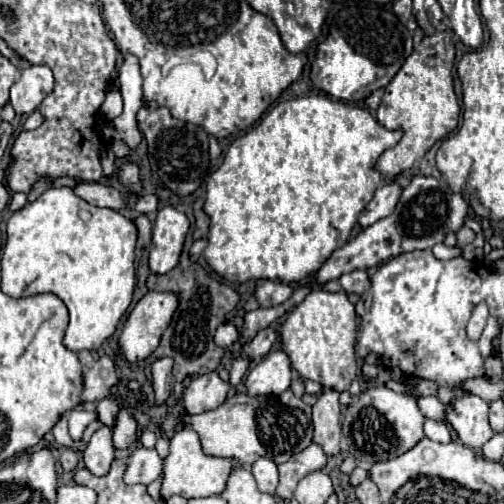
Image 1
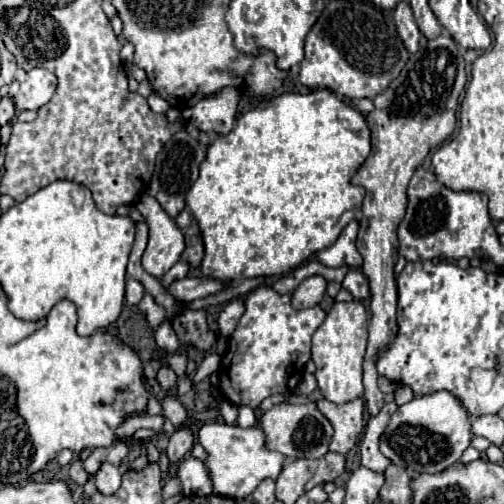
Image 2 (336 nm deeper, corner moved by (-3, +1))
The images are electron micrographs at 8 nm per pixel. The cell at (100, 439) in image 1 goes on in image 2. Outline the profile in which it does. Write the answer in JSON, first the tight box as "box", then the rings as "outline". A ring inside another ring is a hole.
{"box":[95,462,121,494],"outline":[[[105,462],[95,476],[95,486],[101,494],[115,494],[121,486],[121,470],[117,466]]]}

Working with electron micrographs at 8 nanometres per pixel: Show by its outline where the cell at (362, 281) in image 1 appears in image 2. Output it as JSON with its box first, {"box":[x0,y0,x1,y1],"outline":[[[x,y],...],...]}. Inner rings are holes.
{"box":[343,268,369,300],"outline":[[[351,268],[343,280],[343,288],[353,294],[355,300],[367,300],[369,298],[369,282],[365,274],[359,268]]]}

